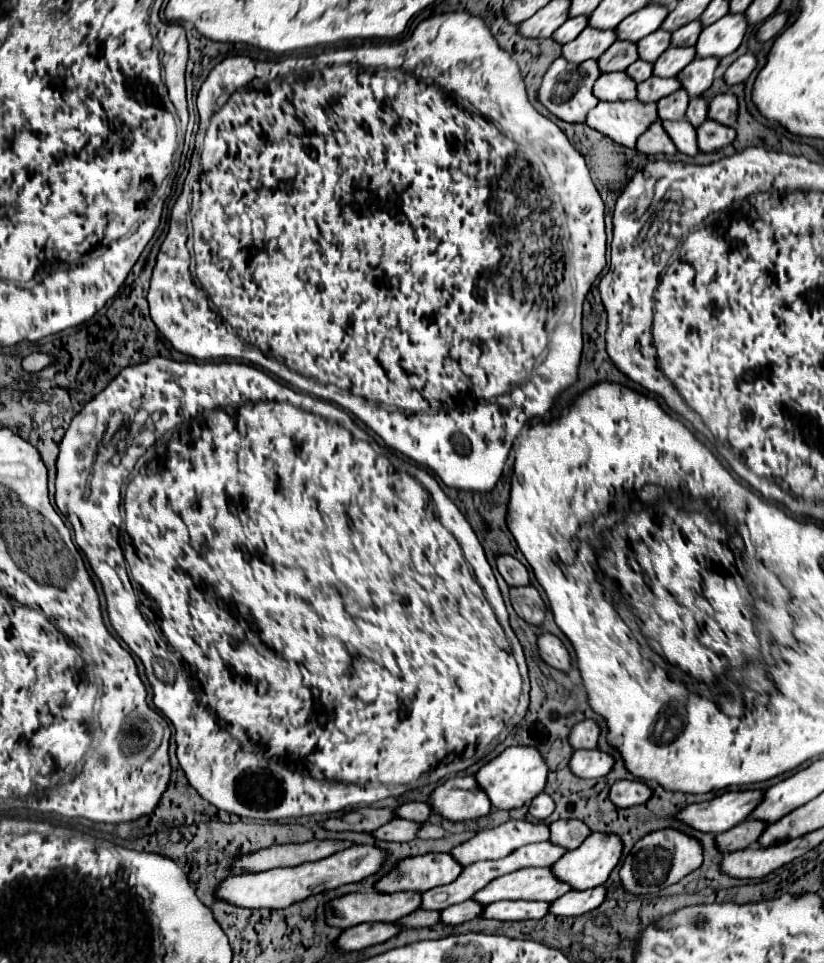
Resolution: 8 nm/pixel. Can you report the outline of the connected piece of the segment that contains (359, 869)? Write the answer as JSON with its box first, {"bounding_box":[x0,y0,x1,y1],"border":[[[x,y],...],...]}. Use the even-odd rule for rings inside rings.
{"bounding_box":[215,846,385,908],"border":[[[351,846],[345,850],[339,850],[327,858],[321,858],[317,862],[307,862],[295,868],[273,868],[269,872],[259,872],[257,876],[231,876],[223,880],[215,888],[215,896],[227,904],[239,906],[239,908],[287,908],[299,900],[305,900],[313,894],[319,894],[323,890],[333,890],[337,886],[359,882],[371,874],[375,874],[383,864],[385,852],[375,846]]]}

